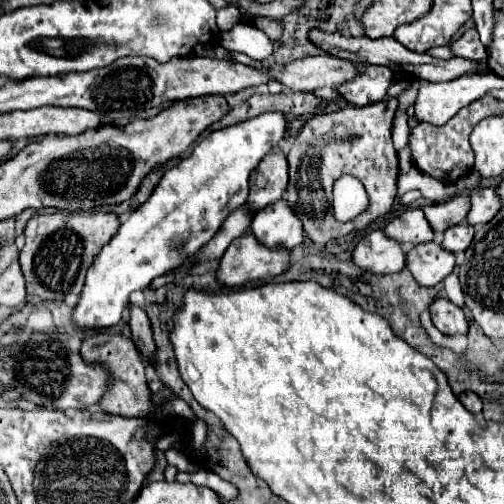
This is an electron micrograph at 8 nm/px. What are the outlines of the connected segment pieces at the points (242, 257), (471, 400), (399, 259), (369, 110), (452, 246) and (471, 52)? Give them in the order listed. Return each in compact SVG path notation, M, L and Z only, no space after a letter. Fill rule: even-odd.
M241 235L227 247L215 277L221 287L241 287L249 281L281 275L287 263L289 251L267 249L253 235Z
M465 391L465 393L461 393L459 395L459 401L471 411L471 413L475 413L475 415L479 415L481 413L481 399L475 395L475 393L471 393L471 391Z
M375 229L363 237L361 243L353 249L353 263L363 271L375 275L397 273L405 267L405 253L401 245L393 239L387 239L381 229Z
M387 97L367 107L345 107L335 113L317 113L303 125L287 155L287 203L295 209L295 213L299 213L303 229L313 243L325 245L347 233L363 231L377 217L391 211L397 197L399 173L398 155L392 143L393 118L397 107L397 98ZM345 173L357 177L365 185L369 207L359 213L359 217L341 223L335 221L331 213L331 193L333 183Z
M461 223L461 225L455 225L443 233L441 245L447 251L457 253L457 251L465 251L469 247L471 239L473 239L473 227L467 223Z
M475 27L467 29L457 41L451 41L449 49L453 55L473 59L473 61L483 61L483 43L479 41L479 33Z

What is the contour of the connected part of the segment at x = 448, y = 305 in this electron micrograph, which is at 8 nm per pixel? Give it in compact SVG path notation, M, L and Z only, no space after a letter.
M435 299L429 305L429 313L433 319L433 325L443 333L443 335L455 335L455 333L467 333L467 319L463 311L453 305L449 299Z

